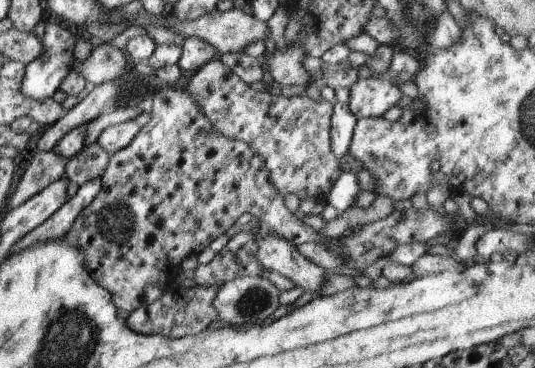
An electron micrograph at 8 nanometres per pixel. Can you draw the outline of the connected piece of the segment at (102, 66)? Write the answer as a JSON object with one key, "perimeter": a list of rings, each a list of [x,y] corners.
{"perimeter":[[[99,44],[92,48],[85,61],[71,61],[71,70],[75,70],[89,87],[117,80],[123,75],[128,58],[115,46]]]}

